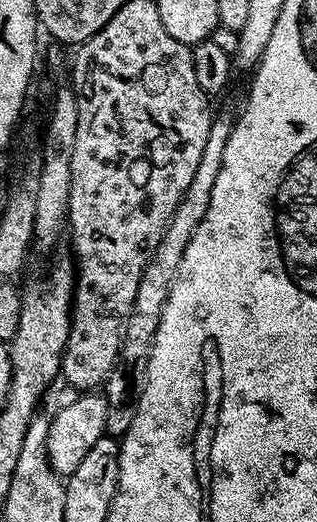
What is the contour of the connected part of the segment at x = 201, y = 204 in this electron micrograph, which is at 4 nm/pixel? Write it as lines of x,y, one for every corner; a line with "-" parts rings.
218,116
218,126
211,124
208,140
204,145
203,156
196,167
196,174
188,185
187,192
182,198
180,206
172,212
171,220
162,233
162,239
156,245
151,258
140,277
139,288
136,290
136,300
132,304
132,312
126,321
126,330
122,334
122,347
118,353
118,362
112,368
104,383
104,393
108,404
108,420
106,434
109,437
121,440
132,428
132,420
136,420
136,408
140,404
140,396
144,392
148,360
154,347
156,328
160,328
160,316
164,312
164,304
168,300
171,284
176,280
176,272
180,268
180,260
184,260
184,248
188,248
188,240
197,234
200,220
209,206
209,197
212,195
212,186
224,160
225,145
228,144
231,119

